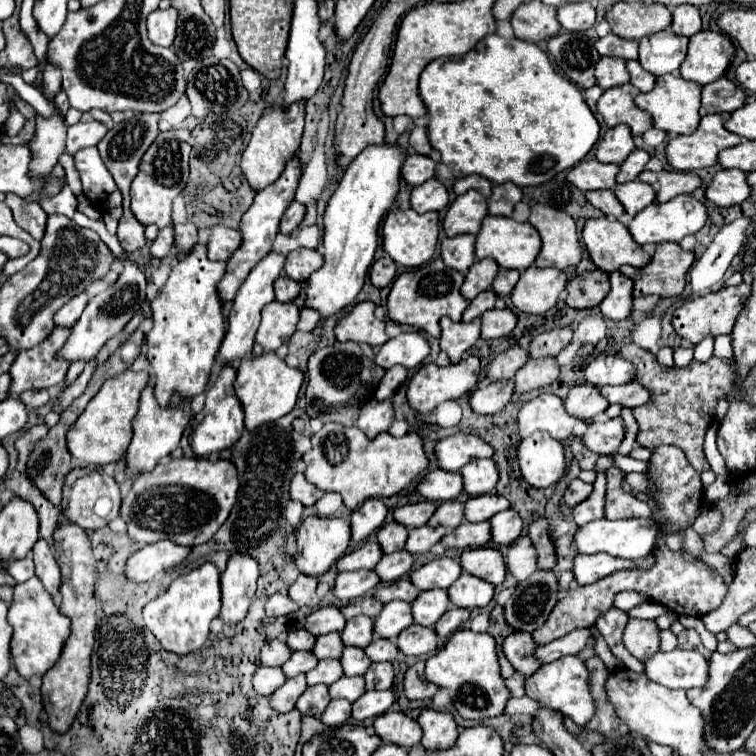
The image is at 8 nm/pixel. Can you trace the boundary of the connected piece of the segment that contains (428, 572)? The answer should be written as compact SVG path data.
M438 558L410 574L410 580L418 590L450 588L462 574L462 566L452 558Z

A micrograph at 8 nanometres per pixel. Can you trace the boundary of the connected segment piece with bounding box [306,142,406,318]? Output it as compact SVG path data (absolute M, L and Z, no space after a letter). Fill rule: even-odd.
M384 142L364 148L344 170L324 212L324 266L312 274L306 290L306 306L318 310L322 318L344 310L362 290L378 246L378 226L400 192L404 160L406 152L398 144Z

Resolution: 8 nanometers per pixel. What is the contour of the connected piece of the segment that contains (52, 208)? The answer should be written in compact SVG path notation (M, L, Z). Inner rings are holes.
M64 182L64 188L54 198L40 200L40 206L42 206L42 210L46 210L46 214L64 214L68 218L74 216L76 204L78 204L76 196L70 192L70 188L68 188L66 182Z

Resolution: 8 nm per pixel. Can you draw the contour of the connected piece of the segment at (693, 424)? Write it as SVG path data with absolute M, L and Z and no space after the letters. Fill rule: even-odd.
M636 344L624 346L618 354L636 366L638 370L636 382L642 382L642 386L646 386L652 394L646 406L634 408L634 418L640 428L638 444L650 450L662 444L674 444L680 450L684 450L686 458L690 460L696 472L710 470L710 464L706 462L706 456L702 450L704 434L714 418L714 408L718 398L726 398L728 394L732 394L732 384L736 382L734 362L712 356L708 362L692 360L690 366L682 370L680 368L666 370L656 362L656 356L650 350L644 350Z

